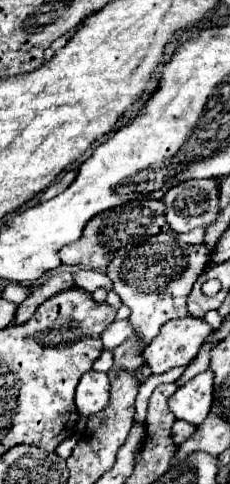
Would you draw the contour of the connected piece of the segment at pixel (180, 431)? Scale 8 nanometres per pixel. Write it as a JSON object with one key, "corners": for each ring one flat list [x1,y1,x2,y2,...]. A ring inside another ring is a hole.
{"corners":[[175,420,173,428,171,428,171,434,173,434,173,442,175,442,175,446,183,444,183,442,193,434,193,430,195,430,195,426,189,426,187,422]]}

